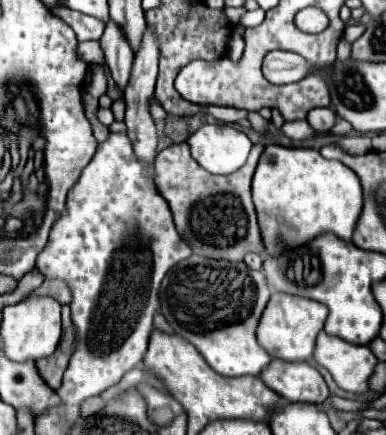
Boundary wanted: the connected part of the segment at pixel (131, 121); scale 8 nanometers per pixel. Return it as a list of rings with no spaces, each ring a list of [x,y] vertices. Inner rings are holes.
[[[146,25],[140,47],[138,47],[138,51],[134,55],[128,85],[124,89],[124,101],[126,101],[126,119],[124,119],[124,123],[128,127],[128,137],[134,143],[136,155],[142,161],[148,161],[150,165],[154,163],[154,157],[156,157],[156,139],[158,139],[158,135],[156,135],[156,125],[154,125],[154,121],[150,117],[150,111],[148,111],[148,99],[154,93],[154,83],[156,83],[156,75],[158,75],[158,57],[160,57],[158,35],[156,35],[152,25]]]

